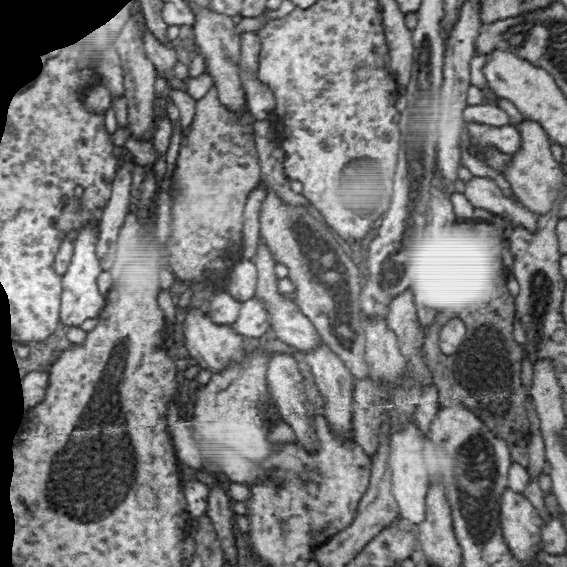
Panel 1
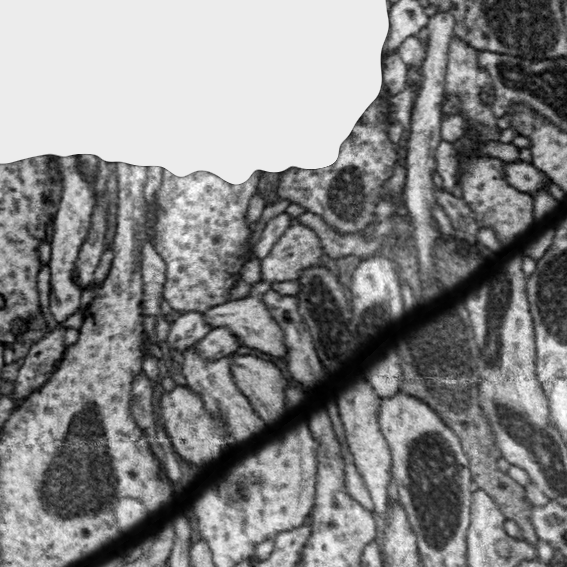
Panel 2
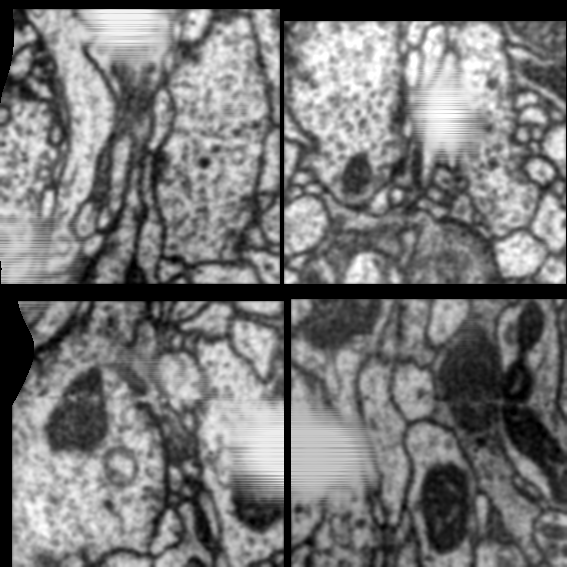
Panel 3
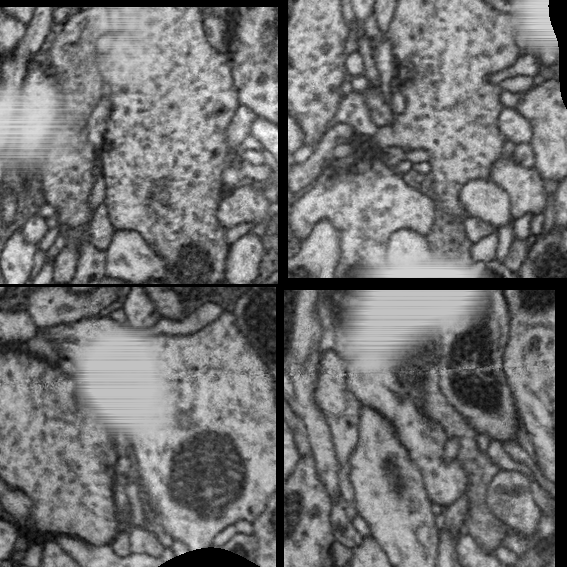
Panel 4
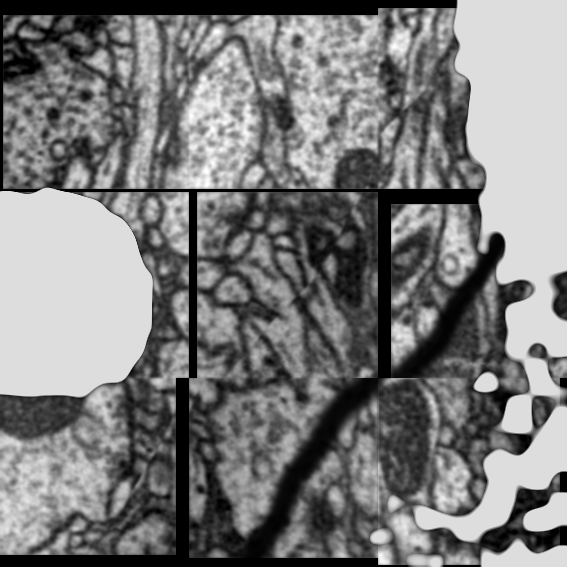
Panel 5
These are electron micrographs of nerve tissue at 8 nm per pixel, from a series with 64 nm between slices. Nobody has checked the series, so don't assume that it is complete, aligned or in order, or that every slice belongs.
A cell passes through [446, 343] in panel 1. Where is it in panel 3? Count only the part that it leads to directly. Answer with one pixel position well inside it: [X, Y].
[451, 309]

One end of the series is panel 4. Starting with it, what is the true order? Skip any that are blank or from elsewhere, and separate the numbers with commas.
4, 3, 2, 5, 1

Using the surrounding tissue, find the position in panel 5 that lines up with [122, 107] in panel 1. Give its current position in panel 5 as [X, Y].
[129, 67]

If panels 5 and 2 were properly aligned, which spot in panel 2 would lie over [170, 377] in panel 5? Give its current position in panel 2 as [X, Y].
[186, 434]

